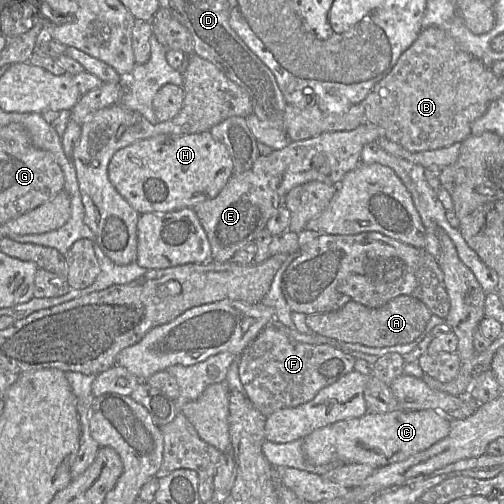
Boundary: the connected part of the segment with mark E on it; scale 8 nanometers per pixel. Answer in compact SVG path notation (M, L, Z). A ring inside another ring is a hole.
M364 124L350 131L324 132L308 139L291 141L286 147L273 150L269 155L259 155L250 170L233 174L216 197L193 207L207 234L211 247L211 260L232 261L233 255L238 250L250 242L255 242L259 232L266 228L268 220L280 206L285 205L285 197L294 187L311 181L338 185L348 172L360 164L360 155L364 145L377 141L382 136L383 130L380 127L374 124Z

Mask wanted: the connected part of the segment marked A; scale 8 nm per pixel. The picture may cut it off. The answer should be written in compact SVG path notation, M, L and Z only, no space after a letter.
M399 295L378 308L350 301L332 312L308 314L305 323L313 333L340 342L358 343L368 347L389 347L415 340L424 331L431 316L428 307L419 299Z

